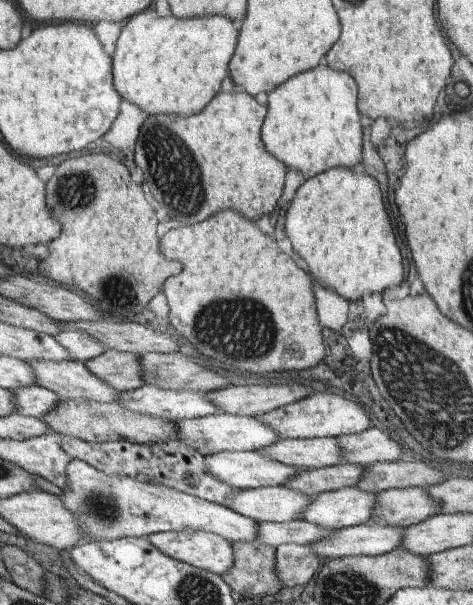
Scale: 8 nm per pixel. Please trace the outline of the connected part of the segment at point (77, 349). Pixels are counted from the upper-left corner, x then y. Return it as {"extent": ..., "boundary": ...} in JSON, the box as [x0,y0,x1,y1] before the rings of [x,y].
{"extent":[54,330,106,363],"boundary":[[[66,330],[54,336],[60,345],[70,352],[71,359],[86,363],[106,351],[106,347],[98,340],[93,340],[86,332]]]}

